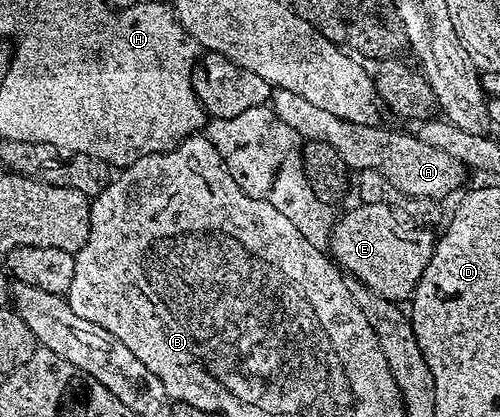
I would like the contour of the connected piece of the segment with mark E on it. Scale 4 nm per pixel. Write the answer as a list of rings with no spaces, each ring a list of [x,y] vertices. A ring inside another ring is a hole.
[[[357,204],[354,210],[347,211],[342,218],[340,215],[334,221],[333,230],[329,233],[328,253],[349,278],[358,278],[371,293],[386,298],[388,302],[404,303],[404,298],[405,301],[412,299],[413,289],[434,254],[437,239],[430,227],[419,226],[412,229],[404,224],[409,225],[402,221],[394,207],[383,204]]]

